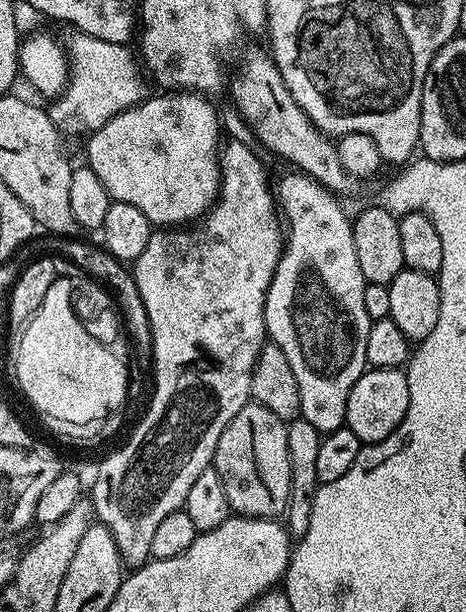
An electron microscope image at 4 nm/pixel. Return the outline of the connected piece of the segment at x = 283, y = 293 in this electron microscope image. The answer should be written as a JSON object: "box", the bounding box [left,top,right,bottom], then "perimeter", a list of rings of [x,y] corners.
{"box":[265,172,372,435],"perimeter":[[[287,172],[291,173],[277,181],[277,205],[285,222],[285,244],[265,299],[267,337],[270,344],[281,347],[285,359],[289,359],[289,368],[297,379],[297,391],[301,395],[299,417],[326,435],[344,428],[349,391],[353,391],[353,383],[357,383],[368,368],[365,339],[369,339],[372,320],[365,311],[367,280],[361,275],[357,250],[353,248],[353,221],[339,206],[340,198],[305,173]]]}

